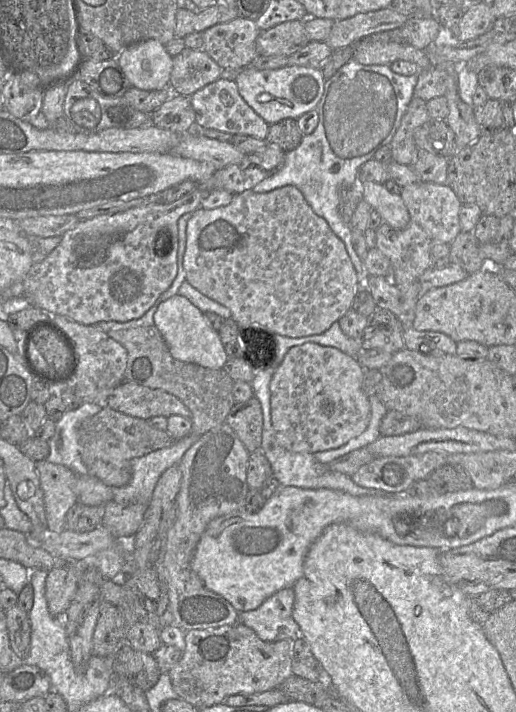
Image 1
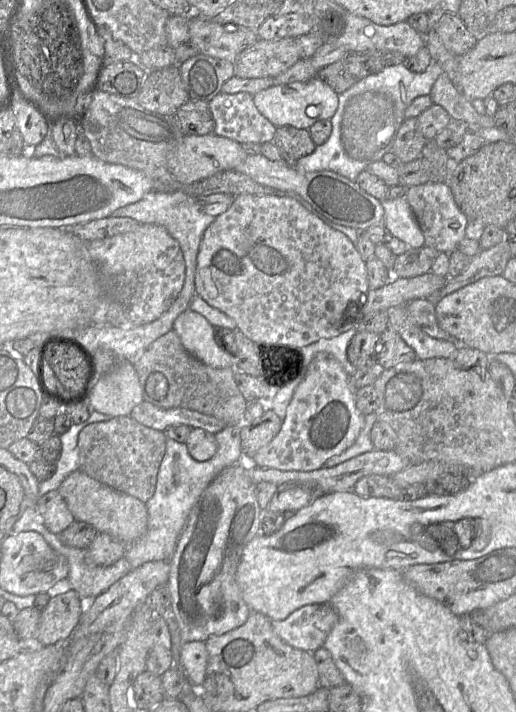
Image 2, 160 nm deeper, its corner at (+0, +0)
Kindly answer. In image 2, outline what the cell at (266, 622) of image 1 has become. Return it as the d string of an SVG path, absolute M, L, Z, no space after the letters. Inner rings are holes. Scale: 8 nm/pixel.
M309 604L284 620L272 620L272 627L290 646L313 653L323 647L337 621L338 613L330 604Z

